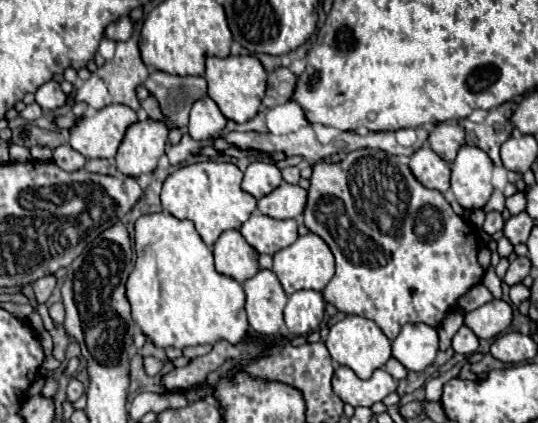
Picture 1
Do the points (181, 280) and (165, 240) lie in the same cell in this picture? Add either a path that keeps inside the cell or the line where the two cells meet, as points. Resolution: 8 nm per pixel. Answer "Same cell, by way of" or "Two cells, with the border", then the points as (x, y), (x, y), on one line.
Same cell, by way of (184, 261)

